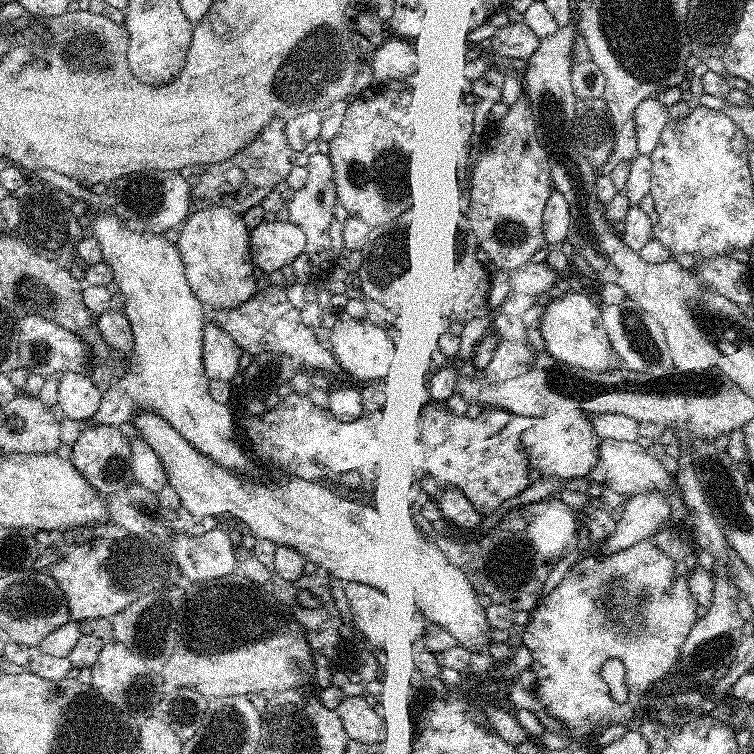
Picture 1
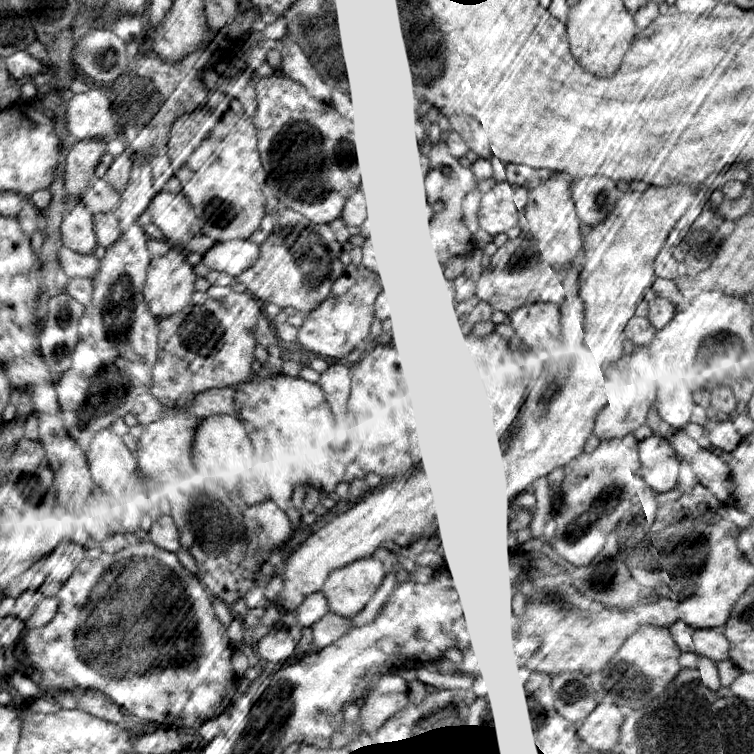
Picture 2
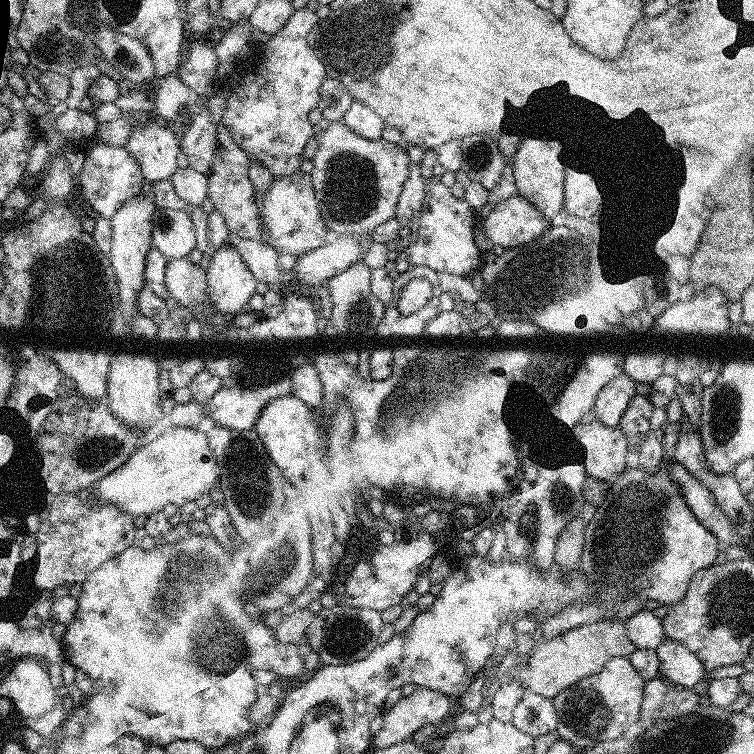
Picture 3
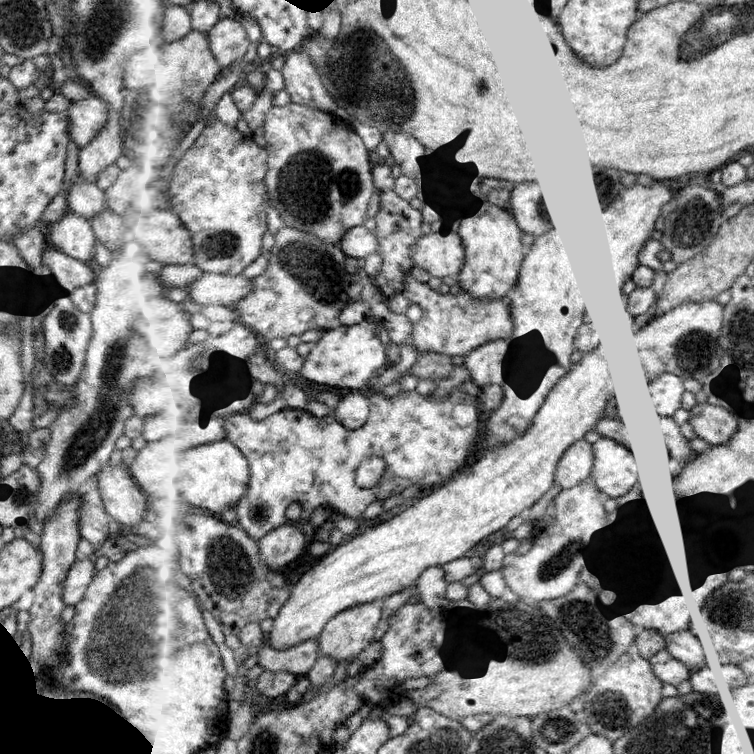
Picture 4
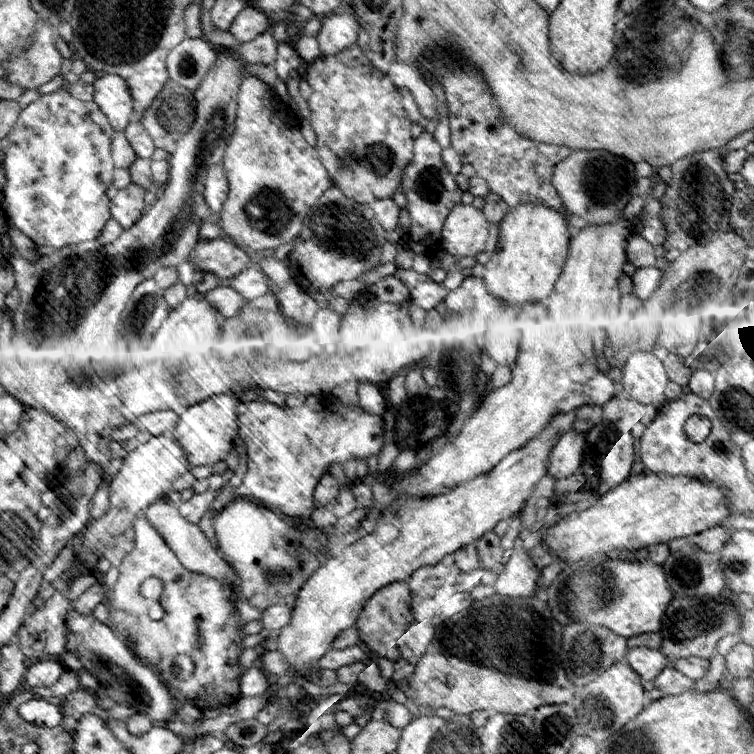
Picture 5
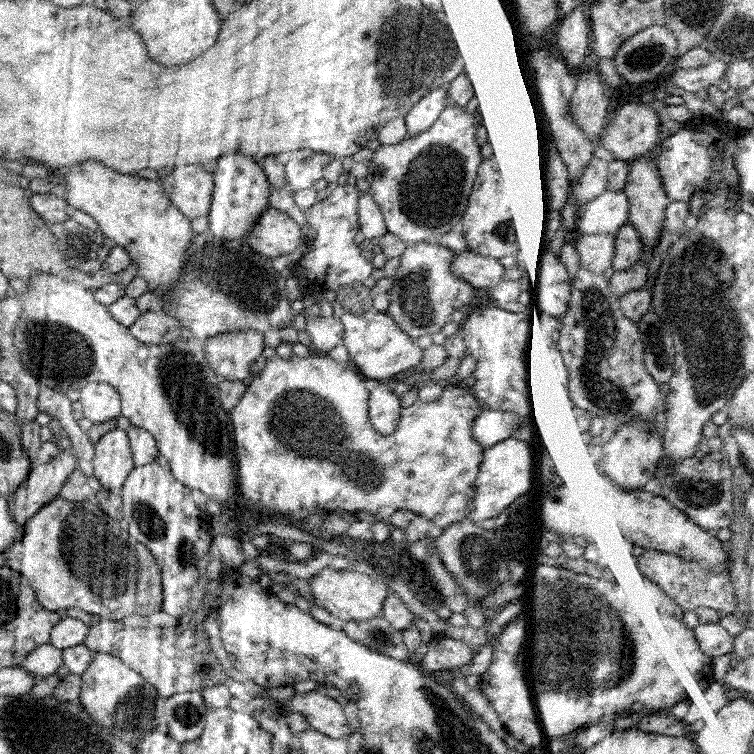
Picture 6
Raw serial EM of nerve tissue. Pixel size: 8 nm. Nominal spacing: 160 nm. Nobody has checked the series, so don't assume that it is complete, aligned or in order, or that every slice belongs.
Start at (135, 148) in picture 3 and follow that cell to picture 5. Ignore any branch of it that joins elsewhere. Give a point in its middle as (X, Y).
(111, 95)

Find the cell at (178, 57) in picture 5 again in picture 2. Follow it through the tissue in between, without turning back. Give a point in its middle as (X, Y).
(100, 55)

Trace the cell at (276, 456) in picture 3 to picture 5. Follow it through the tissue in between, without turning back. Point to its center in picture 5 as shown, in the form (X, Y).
(206, 430)

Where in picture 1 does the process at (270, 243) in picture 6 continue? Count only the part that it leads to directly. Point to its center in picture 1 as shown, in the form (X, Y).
(274, 245)

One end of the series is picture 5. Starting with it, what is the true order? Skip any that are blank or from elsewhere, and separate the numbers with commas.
5, 1, 4, 2, 6, 3

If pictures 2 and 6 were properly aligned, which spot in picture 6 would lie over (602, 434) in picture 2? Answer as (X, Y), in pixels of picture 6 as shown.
(154, 466)

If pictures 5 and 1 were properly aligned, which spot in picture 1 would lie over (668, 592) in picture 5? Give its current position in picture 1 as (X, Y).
(68, 575)

